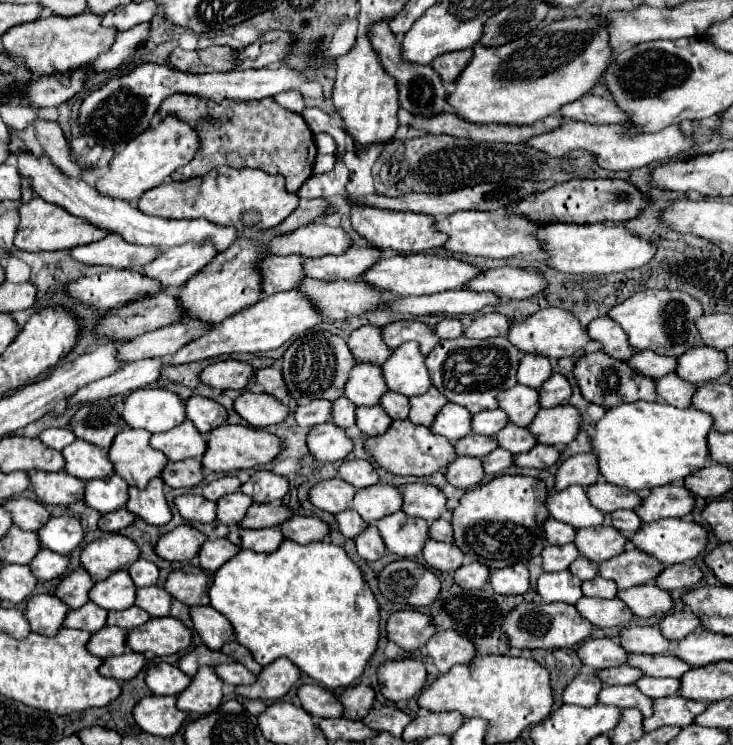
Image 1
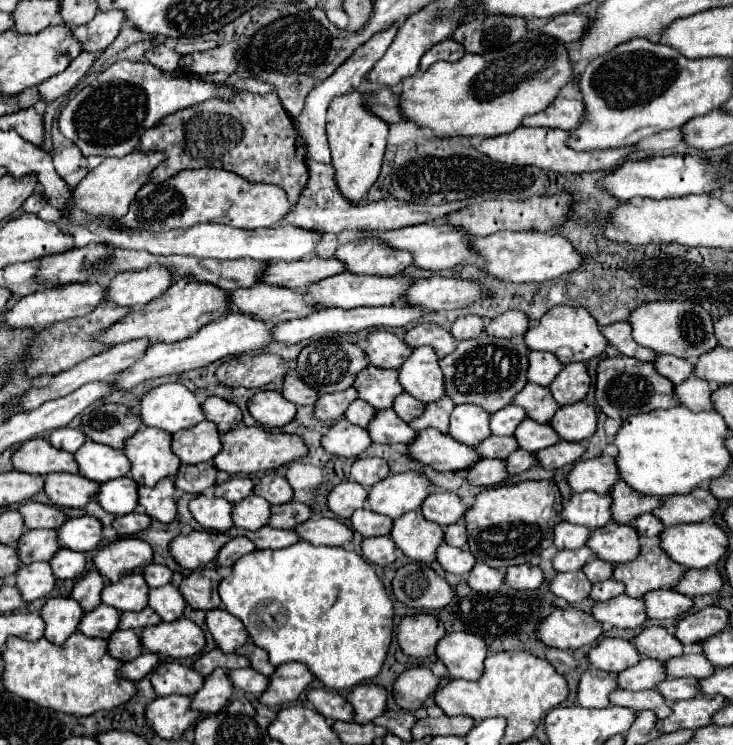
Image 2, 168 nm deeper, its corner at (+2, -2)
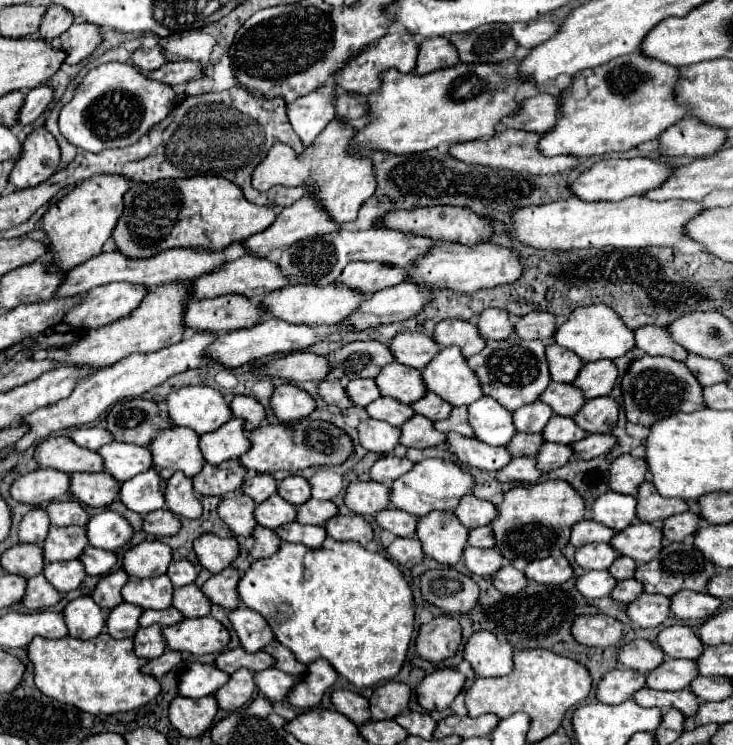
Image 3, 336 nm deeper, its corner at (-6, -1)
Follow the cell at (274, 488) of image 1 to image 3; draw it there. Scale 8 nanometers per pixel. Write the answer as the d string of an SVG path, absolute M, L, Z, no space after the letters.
M300 475L286 477L278 487L278 495L282 495L282 499L286 499L286 501L290 501L294 505L306 503L310 499L310 493L312 493L310 483Z

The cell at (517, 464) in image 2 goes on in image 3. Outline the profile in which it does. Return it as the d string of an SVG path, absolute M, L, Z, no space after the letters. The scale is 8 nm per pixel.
M544 443L542 451L538 451L536 461L540 471L552 471L558 467L564 467L574 457L574 449L570 445L562 443Z

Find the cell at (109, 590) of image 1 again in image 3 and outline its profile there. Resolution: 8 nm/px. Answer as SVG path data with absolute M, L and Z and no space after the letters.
M168 575L152 579L130 579L122 589L122 597L142 609L168 609L172 605L174 585Z

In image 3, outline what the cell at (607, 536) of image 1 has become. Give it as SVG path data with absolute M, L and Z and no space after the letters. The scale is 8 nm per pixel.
M632 523L628 529L616 533L610 541L620 555L632 557L636 563L646 563L662 551L662 529L652 523Z

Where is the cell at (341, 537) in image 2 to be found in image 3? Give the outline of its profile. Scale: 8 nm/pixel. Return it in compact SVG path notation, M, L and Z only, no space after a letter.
M336 515L324 527L336 541L356 541L366 547L374 539L374 529L362 515Z

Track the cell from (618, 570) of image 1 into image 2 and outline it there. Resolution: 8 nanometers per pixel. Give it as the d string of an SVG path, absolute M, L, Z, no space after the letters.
M640 538L640 554L632 562L614 564L612 578L626 586L626 594L640 598L650 590L672 588L684 574L680 564L674 564L658 546L658 538Z

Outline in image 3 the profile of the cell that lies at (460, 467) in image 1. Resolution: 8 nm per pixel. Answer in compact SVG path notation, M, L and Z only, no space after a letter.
M514 457L506 467L502 467L498 473L496 473L496 479L502 481L502 483L522 483L522 485L528 485L528 483L536 483L540 479L542 471L536 467L536 459L534 457Z

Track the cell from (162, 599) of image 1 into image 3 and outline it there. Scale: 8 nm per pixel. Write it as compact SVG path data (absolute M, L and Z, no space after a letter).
M186 585L186 587L176 587L174 589L174 601L172 605L182 611L184 617L204 617L210 613L210 599L206 599L206 595L202 593L200 587Z

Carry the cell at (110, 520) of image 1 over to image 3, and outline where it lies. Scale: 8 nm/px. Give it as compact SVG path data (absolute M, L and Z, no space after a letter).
M158 509L154 513L148 513L144 517L144 525L142 525L142 529L146 533L152 533L156 537L176 535L180 531L180 527L182 527L180 519L172 511L168 511L168 509Z

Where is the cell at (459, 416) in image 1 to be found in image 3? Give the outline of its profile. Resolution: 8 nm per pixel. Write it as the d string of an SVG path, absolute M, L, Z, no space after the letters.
M482 397L468 407L476 437L488 445L508 445L516 433L512 413L492 397Z

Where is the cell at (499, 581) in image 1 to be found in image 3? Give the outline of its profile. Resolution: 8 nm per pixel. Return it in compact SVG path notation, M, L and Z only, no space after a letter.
M564 557L534 559L526 567L526 577L536 583L566 583L572 577L572 565Z

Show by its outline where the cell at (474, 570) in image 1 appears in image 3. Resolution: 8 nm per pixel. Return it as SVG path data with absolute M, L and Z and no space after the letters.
M502 567L502 571L498 571L498 575L494 577L494 587L498 587L498 591L506 591L510 595L524 591L526 585L528 585L526 575L514 567Z

